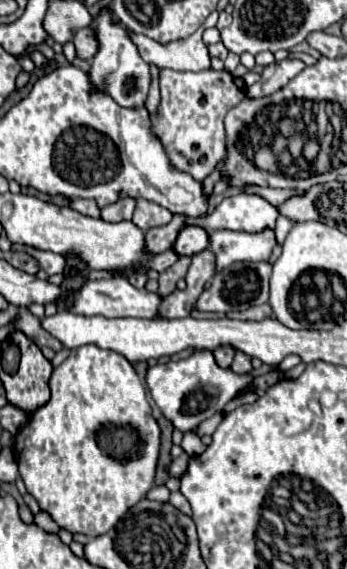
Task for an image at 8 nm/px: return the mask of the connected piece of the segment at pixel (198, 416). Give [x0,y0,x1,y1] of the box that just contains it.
[145,350,251,434]

